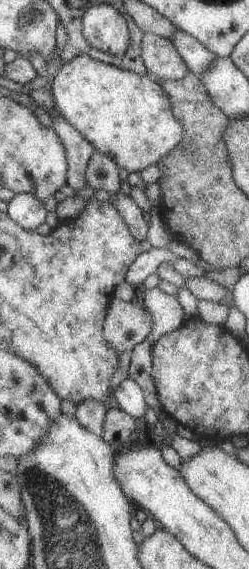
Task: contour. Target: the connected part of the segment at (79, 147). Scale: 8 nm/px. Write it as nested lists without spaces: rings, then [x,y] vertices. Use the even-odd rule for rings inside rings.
[[[60,112],[53,114],[52,130],[56,130],[56,134],[60,136],[68,154],[67,186],[74,191],[88,186],[87,171],[97,149]]]

